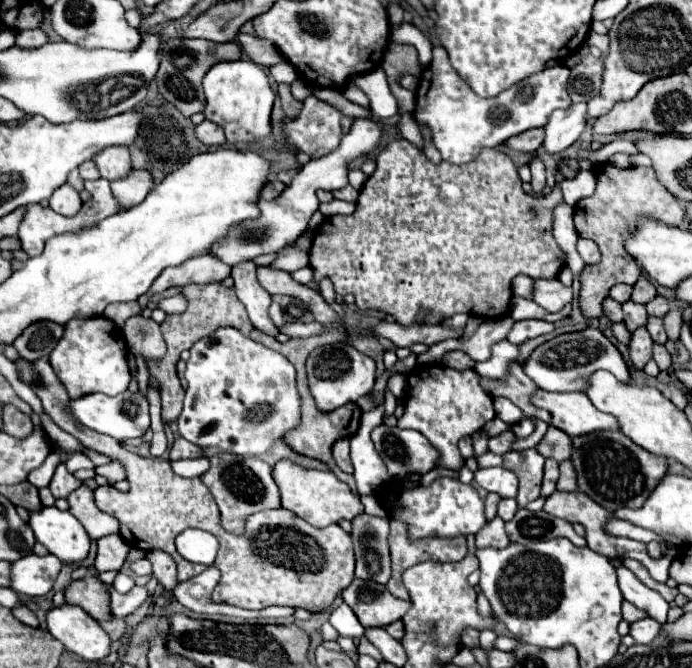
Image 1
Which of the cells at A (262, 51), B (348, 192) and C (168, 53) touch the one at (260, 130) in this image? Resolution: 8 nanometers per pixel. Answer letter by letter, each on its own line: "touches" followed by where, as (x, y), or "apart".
A: touches (255, 63)
B: apart
C: touches (207, 72)

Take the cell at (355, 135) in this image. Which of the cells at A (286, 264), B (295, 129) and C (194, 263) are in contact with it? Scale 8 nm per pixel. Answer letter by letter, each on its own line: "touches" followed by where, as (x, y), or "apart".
A: touches (286, 246)
B: touches (331, 151)
C: touches (219, 259)

